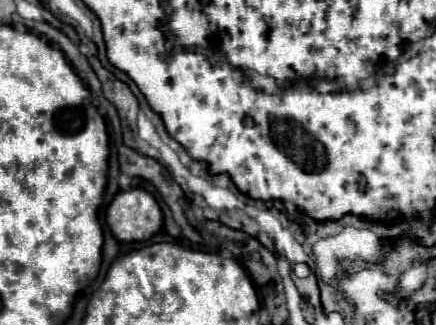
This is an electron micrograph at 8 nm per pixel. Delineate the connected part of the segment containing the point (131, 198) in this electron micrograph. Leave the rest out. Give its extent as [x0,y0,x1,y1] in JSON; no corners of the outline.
[106,189,162,241]

